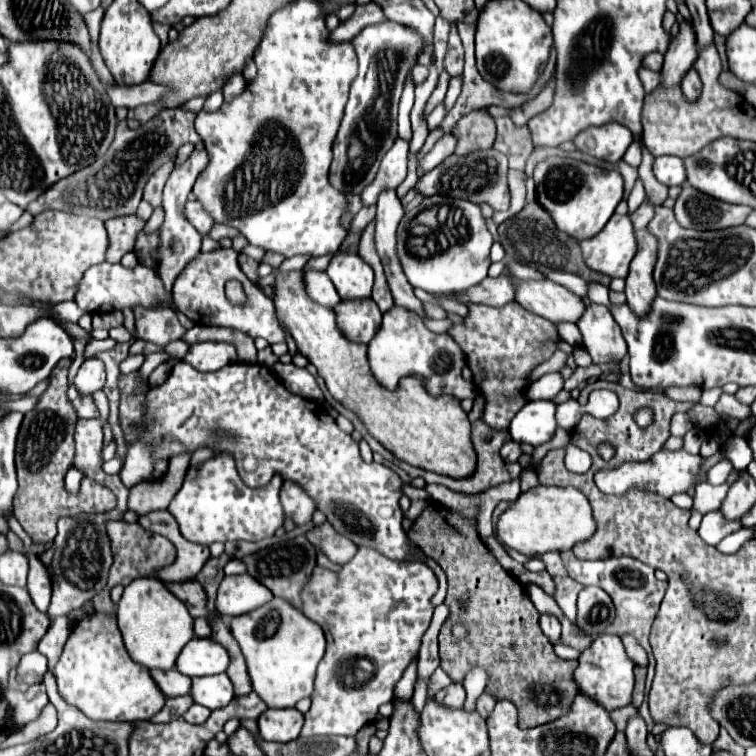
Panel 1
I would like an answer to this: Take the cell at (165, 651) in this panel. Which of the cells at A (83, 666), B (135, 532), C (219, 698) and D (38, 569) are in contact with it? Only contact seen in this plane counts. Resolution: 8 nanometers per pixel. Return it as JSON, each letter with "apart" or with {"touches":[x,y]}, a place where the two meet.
{"A":{"touches":[126,649]},"B":{"touches":[138,577]},"C":"apart","D":"apart"}

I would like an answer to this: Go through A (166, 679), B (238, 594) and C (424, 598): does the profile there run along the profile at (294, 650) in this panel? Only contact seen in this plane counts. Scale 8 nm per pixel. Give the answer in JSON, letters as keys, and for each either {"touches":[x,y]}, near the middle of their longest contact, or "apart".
{"A":"apart","B":{"touches":[253,609]},"C":{"touches":[324,649]}}

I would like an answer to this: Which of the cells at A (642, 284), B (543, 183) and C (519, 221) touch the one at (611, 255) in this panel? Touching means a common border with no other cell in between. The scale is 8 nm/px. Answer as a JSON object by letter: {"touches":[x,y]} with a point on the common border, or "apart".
{"A":{"touches":[636,245]},"B":{"touches":[599,230]},"C":{"touches":[589,266]}}

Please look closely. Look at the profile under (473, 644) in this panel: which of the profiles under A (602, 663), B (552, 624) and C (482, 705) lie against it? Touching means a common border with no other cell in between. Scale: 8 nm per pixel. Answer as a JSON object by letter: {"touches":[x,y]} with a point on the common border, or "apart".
{"A":{"touches":[574,676]},"B":{"touches":[543,632]},"C":{"touches":[492,694]}}

